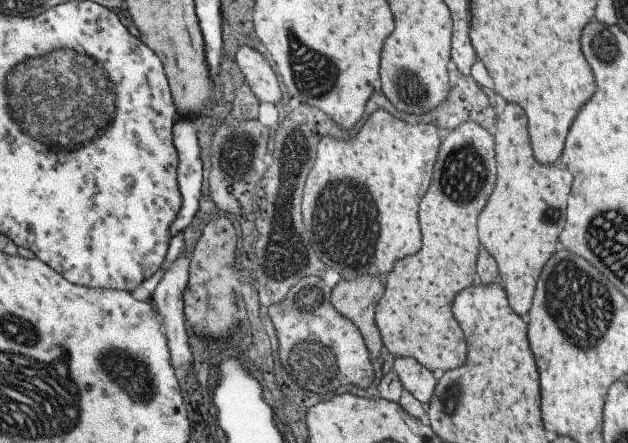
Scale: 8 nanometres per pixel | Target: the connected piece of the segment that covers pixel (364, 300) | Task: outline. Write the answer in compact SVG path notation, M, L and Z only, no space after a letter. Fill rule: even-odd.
M360 275L356 279L338 279L330 290L332 307L348 319L360 332L366 349L373 361L381 353L382 341L374 323L374 312L384 287L373 275Z

